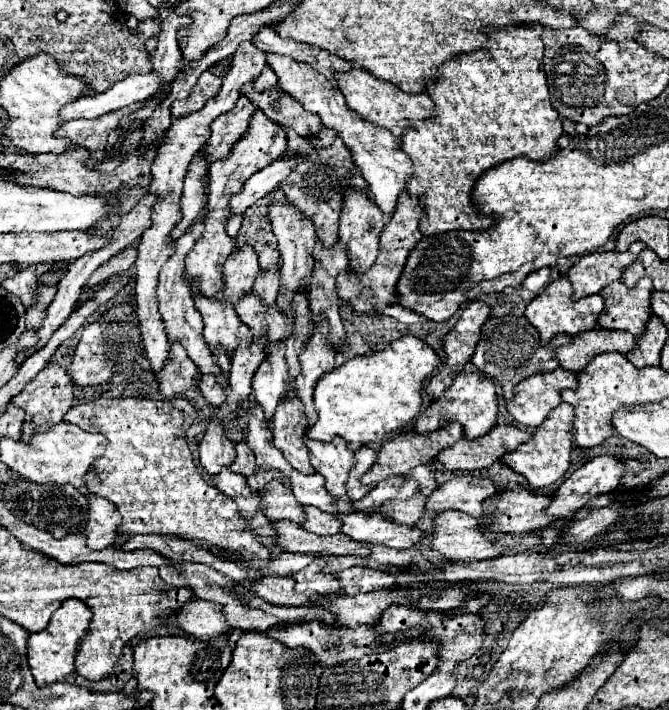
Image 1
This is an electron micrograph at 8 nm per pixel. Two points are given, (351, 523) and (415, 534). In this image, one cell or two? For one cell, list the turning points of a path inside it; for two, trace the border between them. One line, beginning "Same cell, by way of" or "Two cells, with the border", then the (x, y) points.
Same cell, by way of (369, 533)

